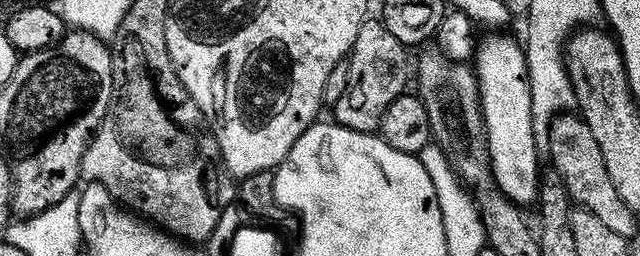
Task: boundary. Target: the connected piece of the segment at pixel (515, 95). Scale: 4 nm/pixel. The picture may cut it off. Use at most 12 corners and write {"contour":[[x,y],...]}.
{"contour":[[503,32],[473,68],[495,185],[538,199],[541,165],[524,47]]}

